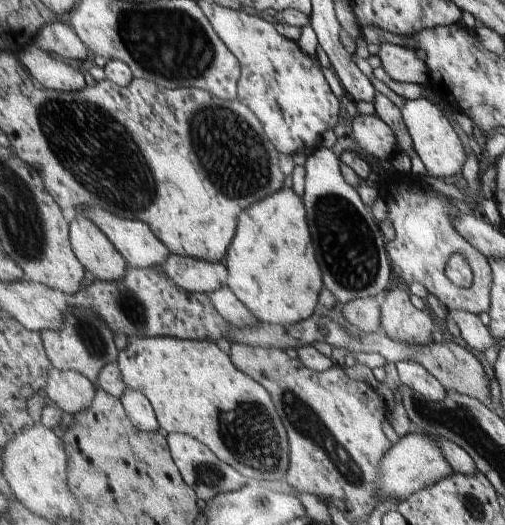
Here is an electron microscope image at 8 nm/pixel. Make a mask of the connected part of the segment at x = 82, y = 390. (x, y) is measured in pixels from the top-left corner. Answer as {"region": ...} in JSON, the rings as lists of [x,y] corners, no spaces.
{"region":[[[52,366],[49,383],[43,395],[48,402],[56,404],[64,412],[86,412],[97,393],[96,384],[78,371],[63,371]]]}

